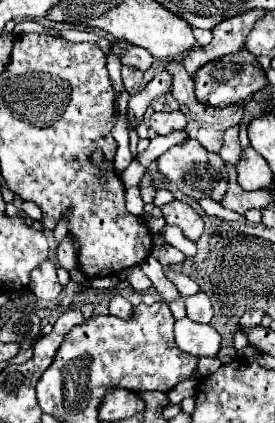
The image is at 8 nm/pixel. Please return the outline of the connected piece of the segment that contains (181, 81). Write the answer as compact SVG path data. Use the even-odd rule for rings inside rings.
M168 63L166 69L172 73L172 79L174 79L172 95L174 95L174 99L180 103L180 111L182 111L182 113L186 115L186 119L188 119L188 125L186 125L188 137L196 139L204 149L208 149L208 151L212 151L212 153L218 153L220 147L222 147L222 143L224 143L224 133L226 133L226 129L232 127L232 125L238 125L240 119L242 119L242 111L244 111L242 105L234 103L234 105L230 105L230 107L224 107L224 109L206 107L206 105L198 103L198 99L196 99L196 95L194 95L194 89L192 89L194 83L190 81L190 75L186 73L184 65L180 65L180 63Z

